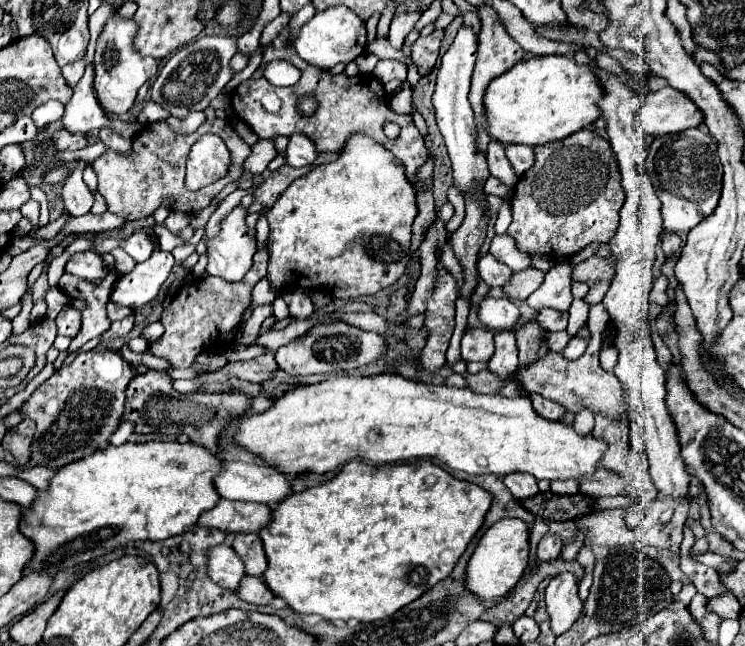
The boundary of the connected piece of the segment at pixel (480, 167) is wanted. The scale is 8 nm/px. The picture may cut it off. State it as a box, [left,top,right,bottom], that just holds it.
[433,25,489,195]

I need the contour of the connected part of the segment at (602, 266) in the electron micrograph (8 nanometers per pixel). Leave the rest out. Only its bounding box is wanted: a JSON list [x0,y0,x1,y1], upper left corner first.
[573,257,615,305]

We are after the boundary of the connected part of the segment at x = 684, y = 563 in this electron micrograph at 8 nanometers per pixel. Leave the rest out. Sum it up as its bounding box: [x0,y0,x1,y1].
[679,525,727,597]

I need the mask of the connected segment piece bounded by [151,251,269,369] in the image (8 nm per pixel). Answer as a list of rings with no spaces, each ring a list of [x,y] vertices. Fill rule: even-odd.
[[[257,251],[253,257],[253,267],[245,275],[241,283],[227,283],[219,277],[209,277],[209,279],[197,279],[191,283],[185,283],[179,287],[177,295],[173,301],[177,305],[171,305],[163,311],[161,321],[165,325],[165,333],[151,343],[151,353],[155,357],[167,359],[171,367],[177,369],[187,369],[193,365],[195,357],[205,349],[205,341],[215,341],[219,345],[225,343],[227,333],[239,325],[243,311],[251,305],[251,289],[255,283],[267,275],[267,251]]]

